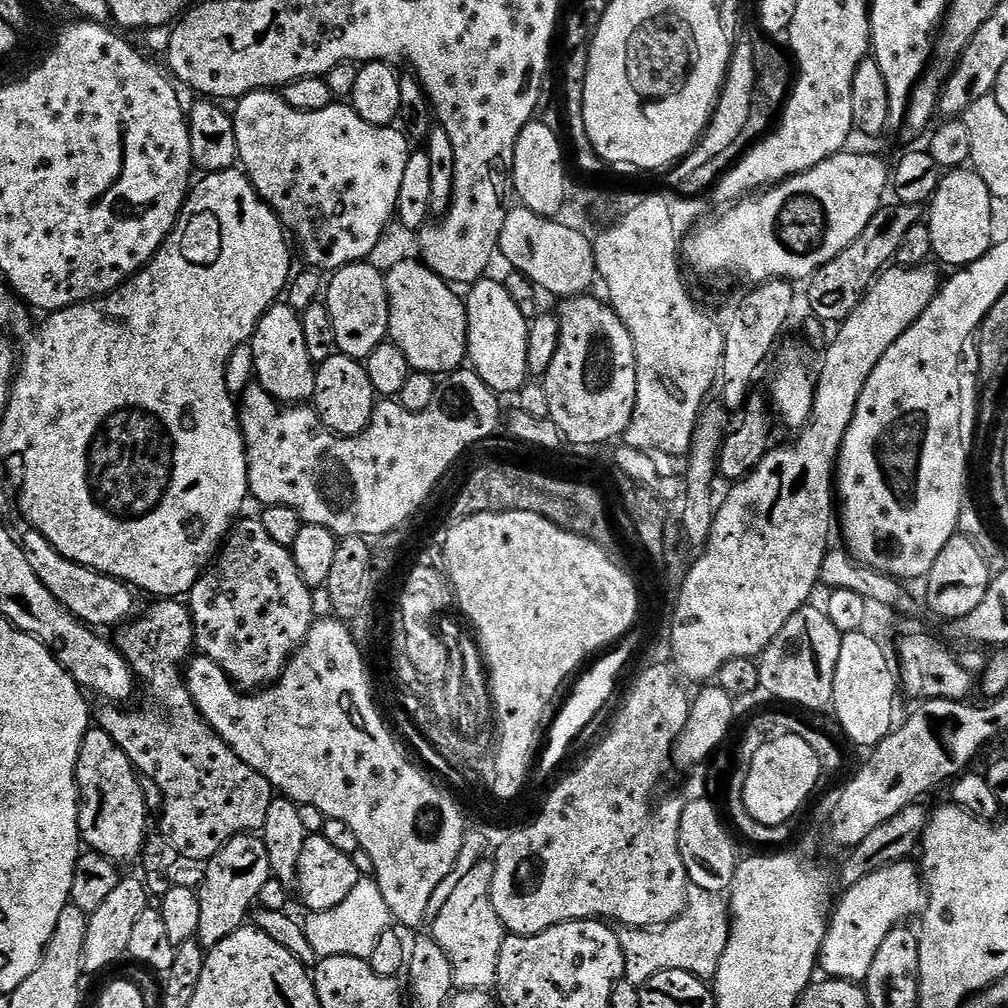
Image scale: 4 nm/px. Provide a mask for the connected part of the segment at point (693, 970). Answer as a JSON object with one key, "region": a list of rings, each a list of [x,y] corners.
{"region":[[[689,887],[686,904],[678,918],[658,928],[621,927],[617,931],[624,959],[624,979],[643,986],[647,980],[654,978],[654,974],[662,974],[662,970],[686,970],[686,974],[711,982],[718,974],[722,954],[726,954],[731,929],[729,901],[719,892]]]}

